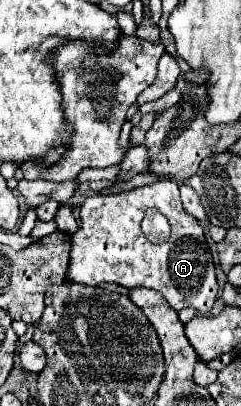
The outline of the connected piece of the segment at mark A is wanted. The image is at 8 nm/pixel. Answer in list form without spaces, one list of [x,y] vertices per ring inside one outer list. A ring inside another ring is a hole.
[[[172,180],[154,182],[122,194],[86,198],[80,206],[80,228],[72,236],[66,278],[88,286],[116,282],[126,288],[154,288],[176,312],[192,306],[206,314],[218,294],[214,262],[204,230],[186,214],[178,184]]]

